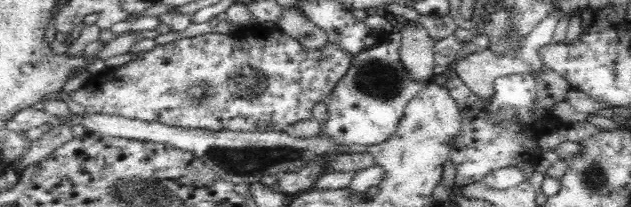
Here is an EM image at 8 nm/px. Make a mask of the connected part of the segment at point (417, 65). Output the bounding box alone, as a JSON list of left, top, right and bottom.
[398,22,436,80]

